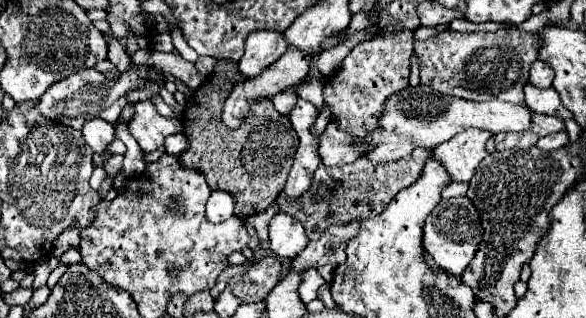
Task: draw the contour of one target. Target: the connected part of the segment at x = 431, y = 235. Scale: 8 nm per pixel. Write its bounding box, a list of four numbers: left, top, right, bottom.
[423,197,481,277]

